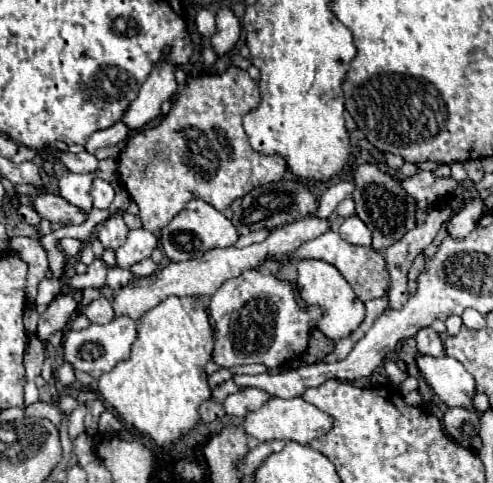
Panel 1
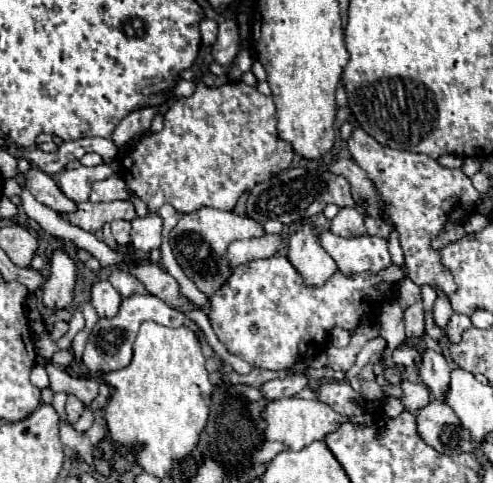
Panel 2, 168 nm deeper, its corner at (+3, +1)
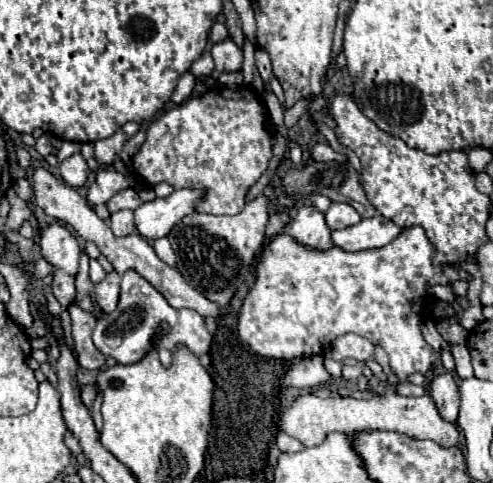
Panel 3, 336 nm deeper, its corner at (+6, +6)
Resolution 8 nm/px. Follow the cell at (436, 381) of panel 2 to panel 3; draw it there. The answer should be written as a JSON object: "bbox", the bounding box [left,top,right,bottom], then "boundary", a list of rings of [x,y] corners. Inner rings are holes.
{"bbox":[430,372,458,424],"boundary":[[[444,372],[430,380],[430,396],[434,398],[440,416],[446,422],[456,424],[458,420],[458,384],[452,374]]]}

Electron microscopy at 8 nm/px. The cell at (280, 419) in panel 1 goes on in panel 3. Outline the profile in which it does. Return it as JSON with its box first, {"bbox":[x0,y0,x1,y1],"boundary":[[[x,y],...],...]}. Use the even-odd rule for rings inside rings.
{"bbox":[280,392,458,448],"boundary":[[[394,392],[376,394],[370,400],[356,398],[320,398],[316,394],[304,394],[294,400],[294,404],[282,412],[280,430],[304,442],[304,446],[318,446],[330,432],[362,432],[362,430],[394,430],[410,438],[432,440],[444,448],[458,444],[458,430],[440,418],[434,400],[424,394],[420,398],[400,396]]]}

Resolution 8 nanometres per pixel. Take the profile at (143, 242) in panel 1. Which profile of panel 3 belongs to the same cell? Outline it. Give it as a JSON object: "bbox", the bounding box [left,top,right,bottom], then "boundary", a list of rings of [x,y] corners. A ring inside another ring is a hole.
{"bbox":[134,188,206,240],"boundary":[[[178,188],[166,198],[144,202],[134,212],[136,228],[146,240],[162,238],[184,216],[194,214],[196,206],[204,198],[206,198],[206,188]]]}

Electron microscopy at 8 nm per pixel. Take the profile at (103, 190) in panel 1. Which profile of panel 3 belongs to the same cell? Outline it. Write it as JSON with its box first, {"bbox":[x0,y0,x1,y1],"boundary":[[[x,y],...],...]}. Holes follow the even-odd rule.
{"bbox":[88,168,130,218],"boundary":[[[106,168],[106,170],[100,170],[98,174],[96,174],[96,180],[94,180],[94,184],[88,188],[88,202],[92,204],[92,208],[94,208],[94,212],[100,216],[100,218],[108,218],[110,216],[110,212],[108,212],[108,208],[106,208],[106,202],[114,196],[114,194],[118,194],[118,192],[122,192],[124,188],[128,188],[130,184],[128,184],[128,180],[126,180],[126,176],[124,174],[120,174],[120,172],[116,172],[114,168]]]}

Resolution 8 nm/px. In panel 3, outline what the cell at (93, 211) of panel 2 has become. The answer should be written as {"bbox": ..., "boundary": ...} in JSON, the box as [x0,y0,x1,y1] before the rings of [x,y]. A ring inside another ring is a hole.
{"bbox":[108,188,142,214],"boundary":[[[126,188],[126,190],[118,192],[118,194],[108,202],[108,210],[110,210],[112,214],[118,212],[118,210],[126,210],[126,208],[136,210],[140,204],[142,204],[142,200],[140,200],[140,196],[136,194],[136,190],[134,190],[134,188]]]}

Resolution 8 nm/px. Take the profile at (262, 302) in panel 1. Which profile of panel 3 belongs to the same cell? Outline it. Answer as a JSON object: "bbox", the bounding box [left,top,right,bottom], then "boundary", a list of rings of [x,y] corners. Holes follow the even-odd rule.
{"bbox":[238,226,470,384],"boundary":[[[422,226],[406,228],[398,238],[382,248],[346,252],[338,246],[328,250],[316,250],[304,244],[298,244],[292,236],[280,234],[262,250],[258,264],[256,286],[244,298],[244,306],[238,316],[238,338],[250,346],[258,356],[278,358],[278,360],[296,360],[316,356],[328,350],[328,346],[348,332],[368,338],[372,344],[380,344],[388,358],[390,368],[400,384],[408,382],[408,376],[414,372],[426,374],[436,362],[436,352],[424,340],[420,324],[424,312],[424,300],[428,298],[428,286],[434,284],[452,284],[464,280],[470,274],[456,268],[454,264],[434,264],[434,244],[426,238]]]}

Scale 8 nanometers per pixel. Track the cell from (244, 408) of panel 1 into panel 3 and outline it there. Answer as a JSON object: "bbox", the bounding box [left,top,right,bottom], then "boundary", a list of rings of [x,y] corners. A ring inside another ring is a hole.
{"bbox":[284,356,332,388],"boundary":[[[322,356],[304,358],[298,366],[292,366],[284,376],[284,384],[294,388],[314,388],[314,386],[328,384],[330,380],[332,376],[326,372]]]}

